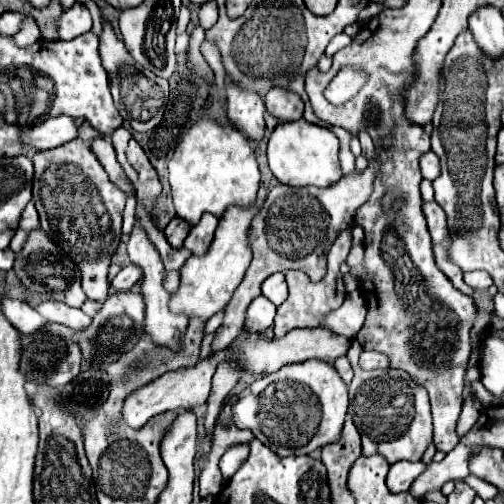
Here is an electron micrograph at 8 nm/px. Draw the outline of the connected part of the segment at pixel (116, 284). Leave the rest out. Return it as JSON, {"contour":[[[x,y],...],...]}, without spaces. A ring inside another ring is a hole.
{"contour":[[[129,264],[125,266],[113,280],[111,280],[111,286],[119,292],[119,290],[131,290],[135,282],[139,282],[143,278],[143,272],[139,266],[135,264]]]}

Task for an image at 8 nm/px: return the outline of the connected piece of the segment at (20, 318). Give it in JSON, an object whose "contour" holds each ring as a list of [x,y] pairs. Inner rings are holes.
{"contour":[[[3,298],[3,314],[21,334],[35,334],[47,326],[47,320],[27,302]]]}

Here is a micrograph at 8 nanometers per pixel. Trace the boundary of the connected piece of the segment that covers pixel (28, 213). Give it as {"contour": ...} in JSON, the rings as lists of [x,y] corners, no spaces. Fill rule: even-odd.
{"contour":[[[29,202],[27,208],[25,208],[23,214],[21,214],[19,228],[25,230],[25,232],[29,232],[29,230],[33,230],[33,228],[37,228],[37,226],[39,226],[39,216],[37,216],[37,210],[35,210],[33,202]]]}

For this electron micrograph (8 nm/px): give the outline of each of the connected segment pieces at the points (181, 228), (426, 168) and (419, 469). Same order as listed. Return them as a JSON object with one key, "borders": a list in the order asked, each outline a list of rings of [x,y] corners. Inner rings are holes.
{"borders":[[[[173,218],[173,220],[167,224],[167,228],[165,228],[165,236],[167,236],[167,240],[169,240],[169,244],[171,244],[173,248],[181,248],[181,246],[183,246],[183,240],[185,240],[187,234],[189,234],[189,230],[191,230],[191,224],[187,224],[187,222],[181,220],[181,218]]],[[[431,150],[421,156],[421,174],[427,180],[435,180],[439,176],[439,158]]],[[[395,462],[389,468],[387,474],[387,488],[391,492],[405,492],[411,488],[413,480],[425,472],[425,464],[423,462]]]]}

